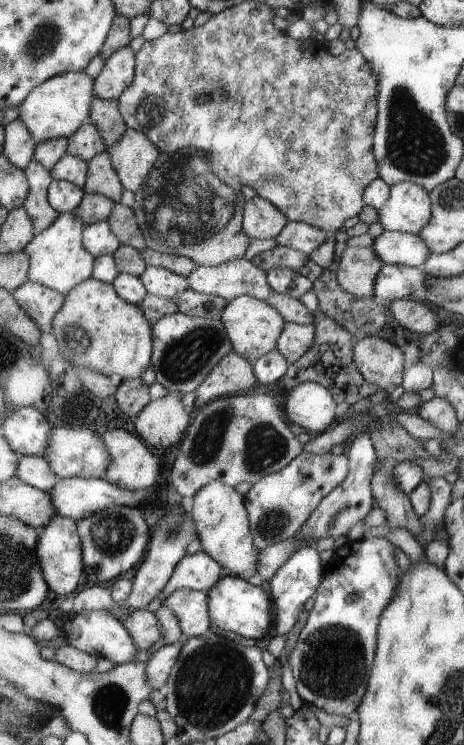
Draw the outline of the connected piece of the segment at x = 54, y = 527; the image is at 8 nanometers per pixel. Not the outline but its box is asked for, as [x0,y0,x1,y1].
[39,515,83,596]

